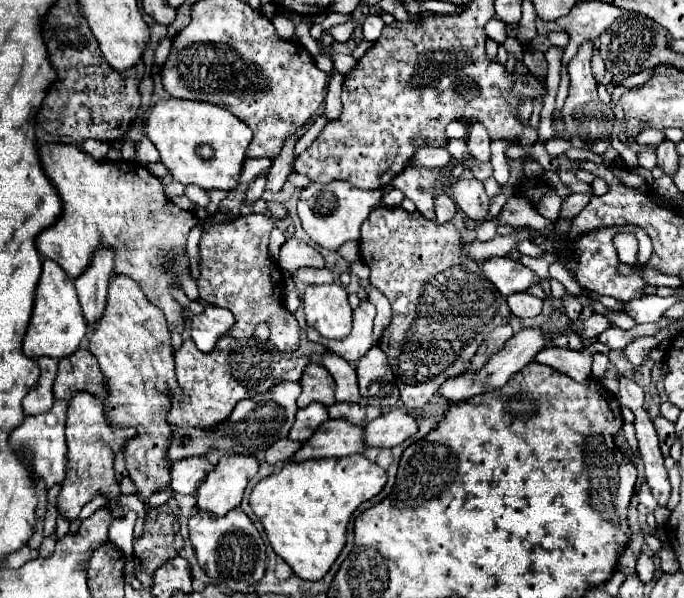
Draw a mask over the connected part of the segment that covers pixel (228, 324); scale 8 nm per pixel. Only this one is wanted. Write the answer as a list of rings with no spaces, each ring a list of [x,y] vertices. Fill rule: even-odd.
[[[207,306],[201,316],[191,320],[191,338],[201,352],[211,352],[221,336],[225,336],[235,326],[235,318],[229,310]]]

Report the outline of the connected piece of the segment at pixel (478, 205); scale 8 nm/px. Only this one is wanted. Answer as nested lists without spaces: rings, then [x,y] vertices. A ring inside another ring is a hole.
[[[471,178],[471,180],[457,180],[451,182],[445,192],[459,204],[463,214],[471,220],[485,220],[489,214],[489,198],[483,190],[483,182]]]

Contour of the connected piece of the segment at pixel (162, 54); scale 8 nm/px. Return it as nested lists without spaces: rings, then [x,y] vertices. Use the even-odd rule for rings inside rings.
[[[165,37],[155,50],[155,65],[161,66],[167,60],[172,45],[172,39]]]

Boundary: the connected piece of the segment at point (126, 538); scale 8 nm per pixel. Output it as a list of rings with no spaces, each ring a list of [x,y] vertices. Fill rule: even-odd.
[[[129,512],[123,518],[113,520],[109,528],[109,542],[113,542],[125,556],[131,556],[133,552],[133,526],[135,526],[137,514]]]

